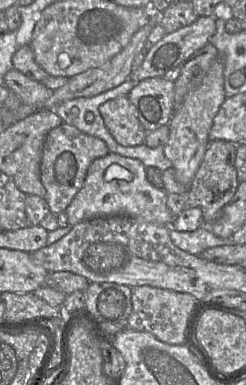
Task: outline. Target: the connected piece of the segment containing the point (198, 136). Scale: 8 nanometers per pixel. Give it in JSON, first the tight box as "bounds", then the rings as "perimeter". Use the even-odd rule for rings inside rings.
{"bounds":[164,57,226,186],"perimeter":[[[221,57],[212,63],[202,83],[190,91],[177,108],[168,124],[169,136],[164,144],[164,154],[172,163],[175,179],[190,186],[209,145],[209,132],[213,120],[226,99],[224,89],[224,62]]]}

